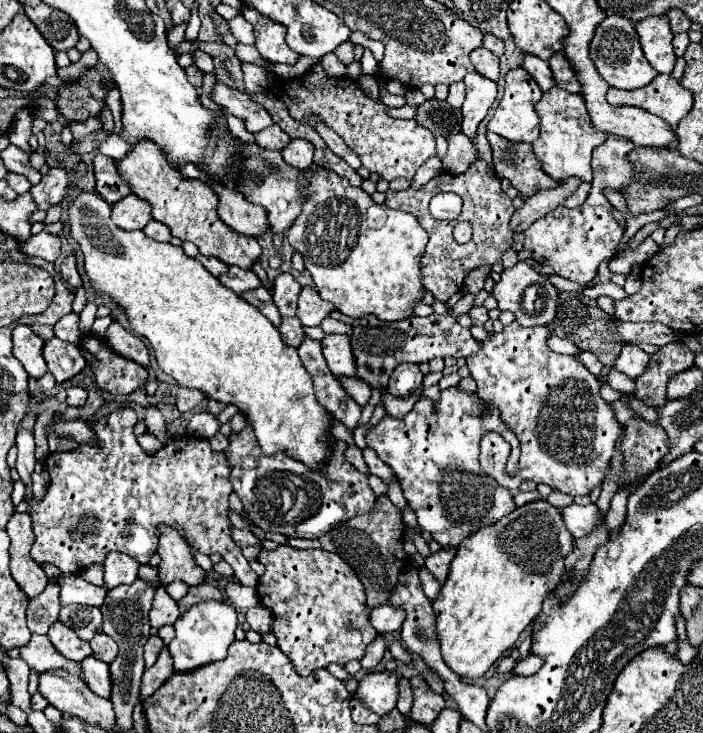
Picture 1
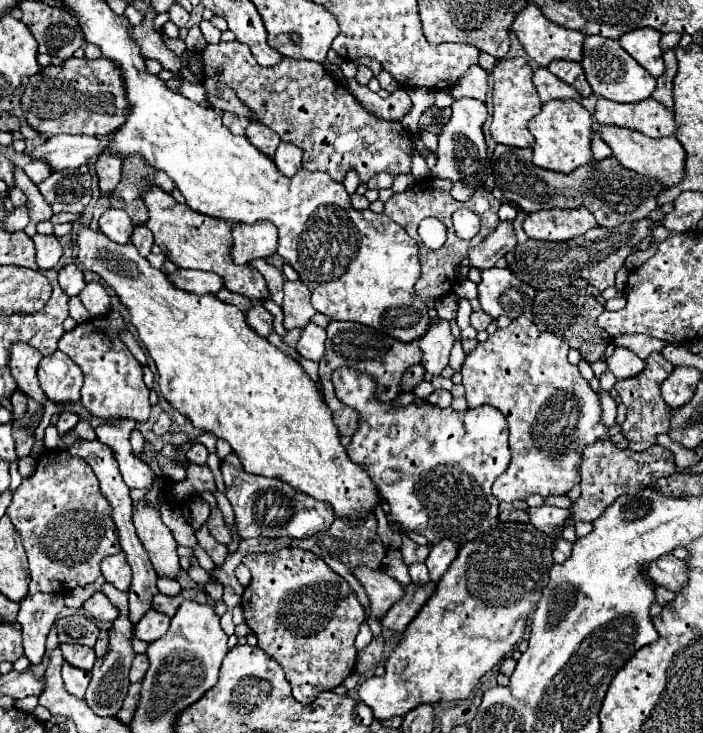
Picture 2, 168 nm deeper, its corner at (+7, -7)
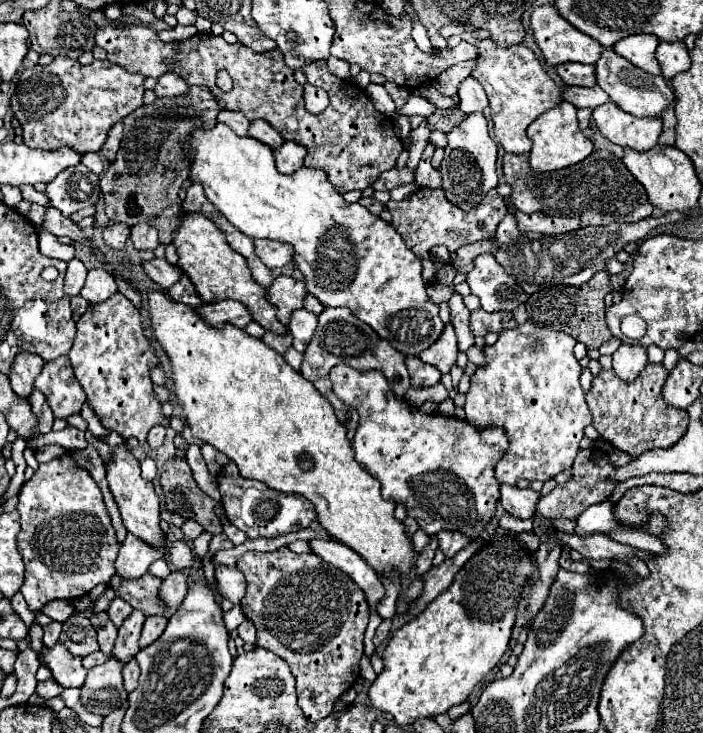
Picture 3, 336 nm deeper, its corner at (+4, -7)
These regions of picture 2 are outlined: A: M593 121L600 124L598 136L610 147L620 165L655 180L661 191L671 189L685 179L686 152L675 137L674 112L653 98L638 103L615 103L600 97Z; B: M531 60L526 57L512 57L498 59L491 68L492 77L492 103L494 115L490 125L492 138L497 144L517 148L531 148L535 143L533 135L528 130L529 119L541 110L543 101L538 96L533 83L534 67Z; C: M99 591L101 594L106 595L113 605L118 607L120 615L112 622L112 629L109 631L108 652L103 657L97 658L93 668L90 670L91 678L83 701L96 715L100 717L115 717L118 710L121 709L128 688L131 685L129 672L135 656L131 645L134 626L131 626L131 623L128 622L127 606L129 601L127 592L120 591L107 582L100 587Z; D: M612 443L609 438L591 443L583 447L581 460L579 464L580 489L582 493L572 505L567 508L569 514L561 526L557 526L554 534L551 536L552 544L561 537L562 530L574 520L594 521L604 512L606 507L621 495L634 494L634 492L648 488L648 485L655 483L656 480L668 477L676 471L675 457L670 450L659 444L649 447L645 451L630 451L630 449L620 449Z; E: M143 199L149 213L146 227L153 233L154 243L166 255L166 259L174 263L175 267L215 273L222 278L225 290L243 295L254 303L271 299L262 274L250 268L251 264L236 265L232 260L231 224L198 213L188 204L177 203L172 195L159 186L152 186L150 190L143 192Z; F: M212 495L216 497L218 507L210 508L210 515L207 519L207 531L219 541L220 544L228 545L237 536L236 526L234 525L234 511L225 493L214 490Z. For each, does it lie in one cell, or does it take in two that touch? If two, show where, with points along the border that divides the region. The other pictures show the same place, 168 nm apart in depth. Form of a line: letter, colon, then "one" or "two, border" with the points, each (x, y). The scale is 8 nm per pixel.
A: two, border (600, 126), (624, 126), (627, 129), (636, 130), (651, 138), (674, 136)
B: one
C: one
D: one
E: one
F: two, border (219, 507), (223, 521), (234, 536)

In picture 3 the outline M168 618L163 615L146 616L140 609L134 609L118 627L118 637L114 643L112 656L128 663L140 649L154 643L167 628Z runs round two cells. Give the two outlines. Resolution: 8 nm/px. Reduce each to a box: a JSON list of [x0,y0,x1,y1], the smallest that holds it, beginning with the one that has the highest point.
[[112,609,146,663],[139,615,168,648]]

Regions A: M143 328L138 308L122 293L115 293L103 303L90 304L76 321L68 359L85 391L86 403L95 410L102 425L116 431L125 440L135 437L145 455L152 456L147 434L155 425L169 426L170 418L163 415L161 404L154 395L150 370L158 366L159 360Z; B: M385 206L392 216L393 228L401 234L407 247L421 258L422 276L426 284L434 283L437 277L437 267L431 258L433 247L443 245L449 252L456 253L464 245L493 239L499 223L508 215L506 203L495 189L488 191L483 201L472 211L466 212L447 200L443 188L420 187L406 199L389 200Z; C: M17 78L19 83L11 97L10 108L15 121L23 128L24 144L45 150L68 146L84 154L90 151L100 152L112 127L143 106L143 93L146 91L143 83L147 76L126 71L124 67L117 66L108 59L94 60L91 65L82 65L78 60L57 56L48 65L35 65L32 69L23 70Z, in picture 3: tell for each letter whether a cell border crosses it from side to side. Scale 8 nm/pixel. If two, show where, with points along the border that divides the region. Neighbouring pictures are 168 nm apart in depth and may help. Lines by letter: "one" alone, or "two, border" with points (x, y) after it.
A: one
B: one
C: one

